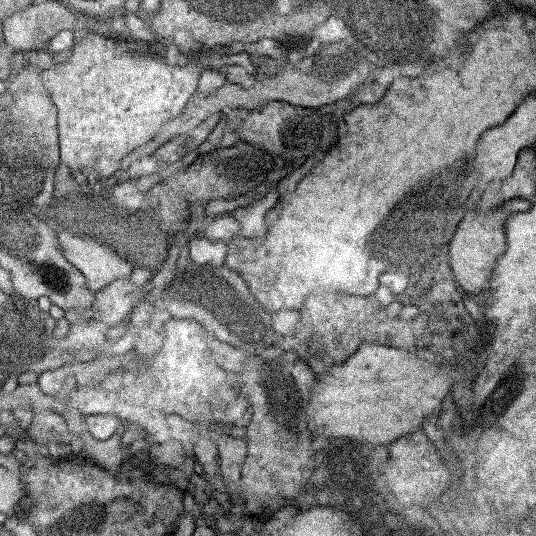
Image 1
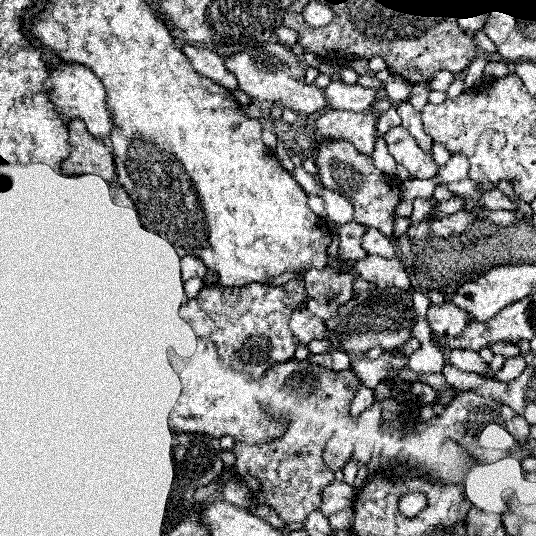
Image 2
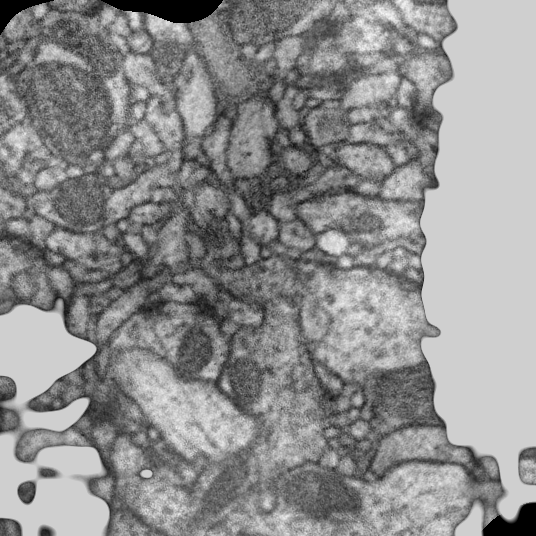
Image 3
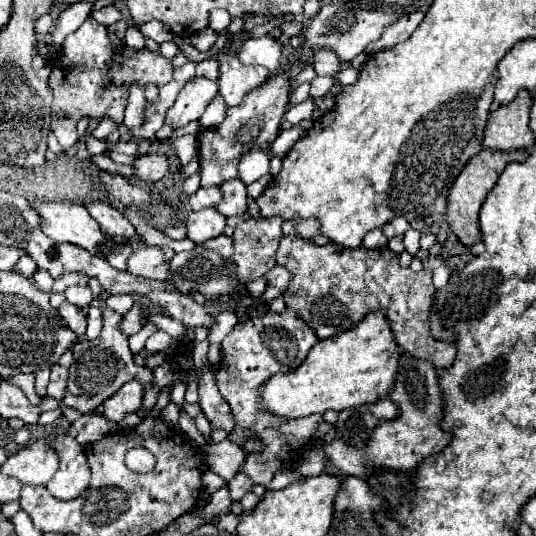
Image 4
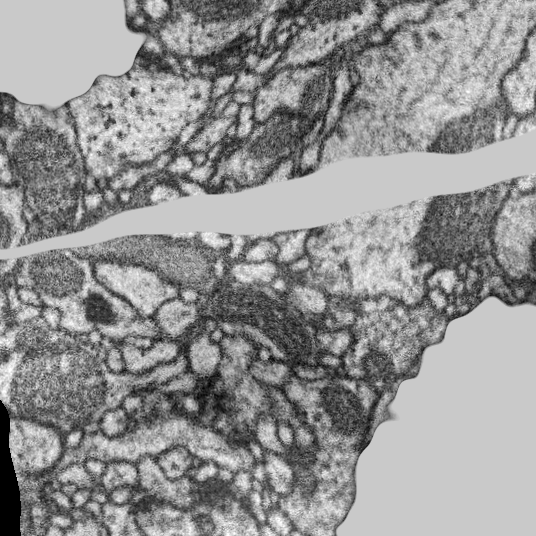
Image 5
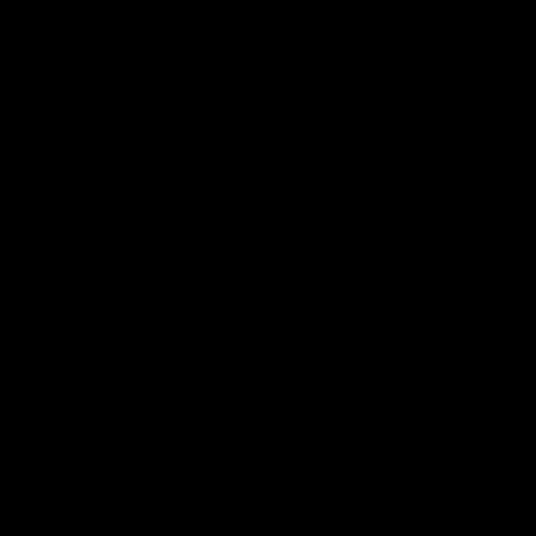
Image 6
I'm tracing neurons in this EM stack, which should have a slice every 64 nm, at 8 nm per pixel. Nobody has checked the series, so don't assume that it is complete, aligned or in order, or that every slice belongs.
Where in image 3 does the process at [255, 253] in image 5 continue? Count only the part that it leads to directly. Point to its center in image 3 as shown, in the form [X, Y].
[281, 208]

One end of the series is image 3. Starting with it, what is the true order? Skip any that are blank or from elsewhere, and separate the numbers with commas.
3, 4, 2, 5, 1

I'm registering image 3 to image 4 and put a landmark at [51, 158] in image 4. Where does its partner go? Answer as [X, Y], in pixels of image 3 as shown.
[245, 62]

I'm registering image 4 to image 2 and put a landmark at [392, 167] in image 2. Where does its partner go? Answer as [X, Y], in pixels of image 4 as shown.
[203, 120]

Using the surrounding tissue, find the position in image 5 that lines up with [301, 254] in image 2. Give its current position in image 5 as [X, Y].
[334, 265]

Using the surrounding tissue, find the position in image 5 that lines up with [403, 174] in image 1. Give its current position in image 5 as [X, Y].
[425, 130]

